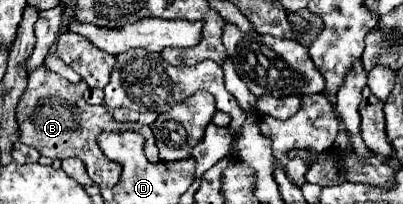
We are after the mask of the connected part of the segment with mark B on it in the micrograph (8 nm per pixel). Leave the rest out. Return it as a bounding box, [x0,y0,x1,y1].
[17,65,159,187]

